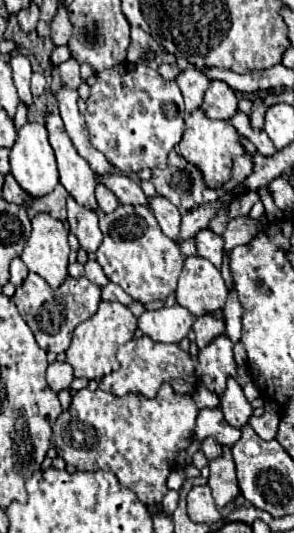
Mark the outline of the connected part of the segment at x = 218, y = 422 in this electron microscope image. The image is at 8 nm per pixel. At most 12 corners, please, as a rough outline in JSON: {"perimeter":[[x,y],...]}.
{"perimeter":[[220,408],[198,412],[190,442],[214,438],[232,446],[240,430],[232,428]]}

